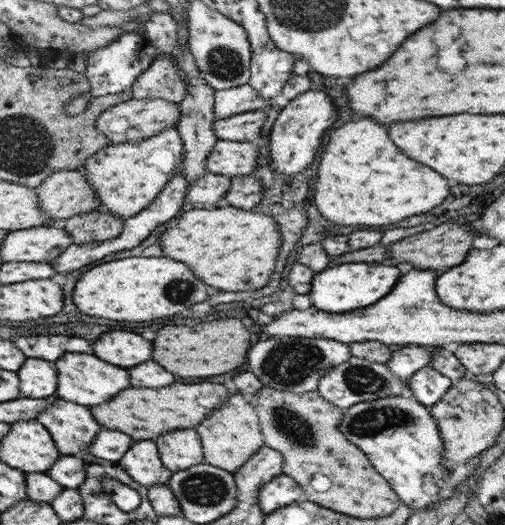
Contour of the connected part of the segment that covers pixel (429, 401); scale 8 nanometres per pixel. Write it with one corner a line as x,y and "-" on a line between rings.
428,365
412,374
408,382
412,388
412,397
427,407
438,403
455,381
444,377
439,371

